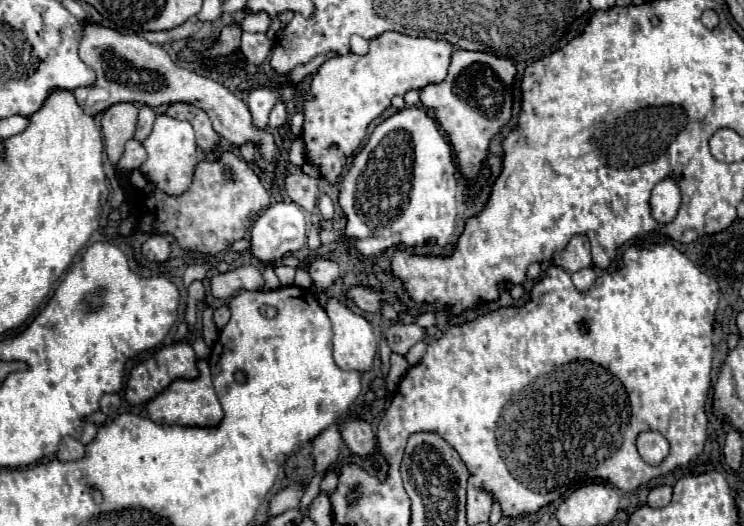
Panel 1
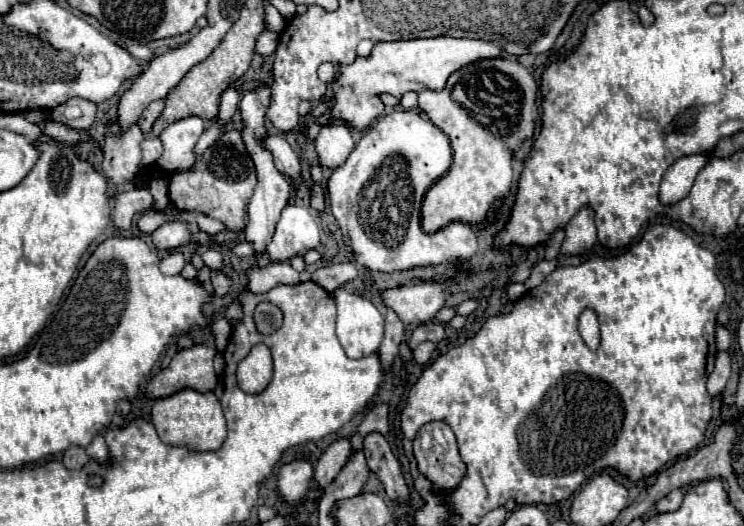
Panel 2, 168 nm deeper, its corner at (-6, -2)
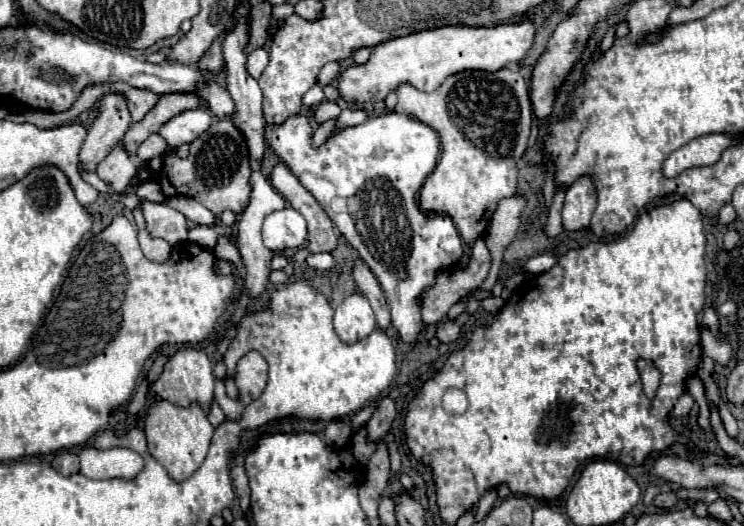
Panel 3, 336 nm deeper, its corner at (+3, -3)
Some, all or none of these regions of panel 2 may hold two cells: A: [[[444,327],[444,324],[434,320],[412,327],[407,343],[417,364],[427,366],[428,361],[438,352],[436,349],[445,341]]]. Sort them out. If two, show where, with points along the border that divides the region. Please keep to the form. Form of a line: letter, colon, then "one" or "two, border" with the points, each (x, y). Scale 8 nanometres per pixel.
A: two, border (438, 345), (430, 340), (425, 340), (412, 350)

